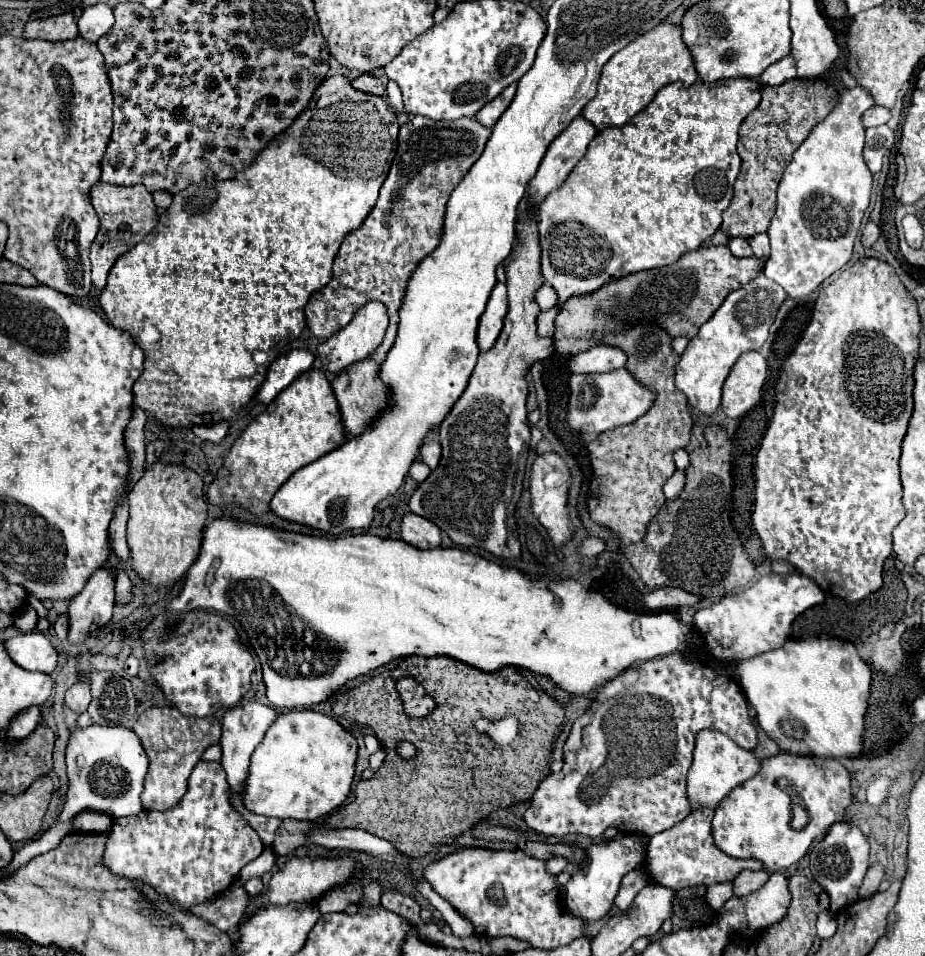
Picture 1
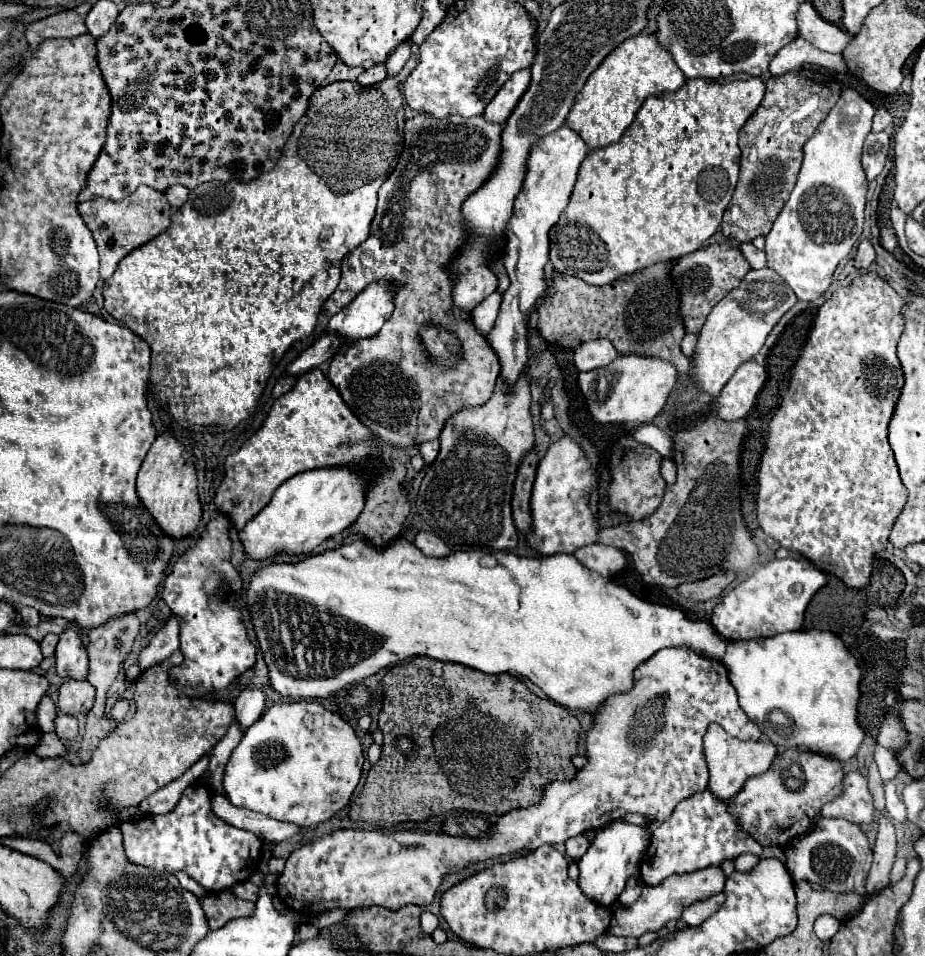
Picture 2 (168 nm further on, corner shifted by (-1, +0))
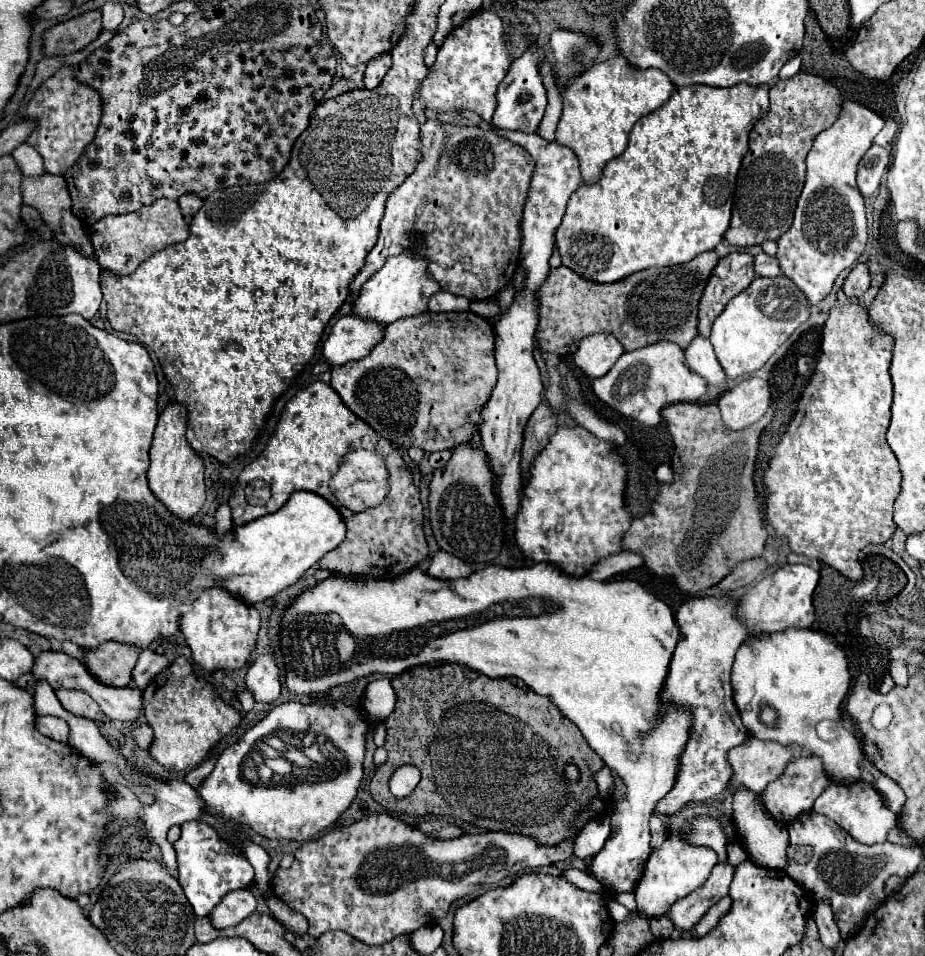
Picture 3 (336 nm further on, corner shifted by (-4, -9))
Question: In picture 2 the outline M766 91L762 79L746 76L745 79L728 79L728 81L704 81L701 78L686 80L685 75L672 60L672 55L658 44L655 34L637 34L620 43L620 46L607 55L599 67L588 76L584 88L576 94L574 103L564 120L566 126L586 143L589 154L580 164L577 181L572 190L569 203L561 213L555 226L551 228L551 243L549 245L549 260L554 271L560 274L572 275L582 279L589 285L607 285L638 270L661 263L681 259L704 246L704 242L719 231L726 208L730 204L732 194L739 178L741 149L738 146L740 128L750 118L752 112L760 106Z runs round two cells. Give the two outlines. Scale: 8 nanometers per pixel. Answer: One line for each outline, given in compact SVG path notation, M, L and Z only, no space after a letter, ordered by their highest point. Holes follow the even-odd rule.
M637 34L620 43L620 46L592 71L587 83L584 83L584 88L576 94L564 123L580 135L589 152L607 147L621 139L648 97L676 91L684 82L685 75L672 60L670 52L658 44L655 34Z
M746 76L745 79L728 79L728 81L704 81L701 78L686 80L680 89L663 93L661 96L648 97L636 112L634 121L617 143L589 152L580 164L577 181L572 190L569 203L561 213L555 226L551 228L551 243L549 245L549 260L554 271L560 274L572 275L582 279L589 285L607 285L638 270L661 263L681 259L704 246L704 242L719 231L726 208L730 204L732 194L739 178L741 149L738 146L740 128L750 118L752 112L760 106L766 91L762 79Z

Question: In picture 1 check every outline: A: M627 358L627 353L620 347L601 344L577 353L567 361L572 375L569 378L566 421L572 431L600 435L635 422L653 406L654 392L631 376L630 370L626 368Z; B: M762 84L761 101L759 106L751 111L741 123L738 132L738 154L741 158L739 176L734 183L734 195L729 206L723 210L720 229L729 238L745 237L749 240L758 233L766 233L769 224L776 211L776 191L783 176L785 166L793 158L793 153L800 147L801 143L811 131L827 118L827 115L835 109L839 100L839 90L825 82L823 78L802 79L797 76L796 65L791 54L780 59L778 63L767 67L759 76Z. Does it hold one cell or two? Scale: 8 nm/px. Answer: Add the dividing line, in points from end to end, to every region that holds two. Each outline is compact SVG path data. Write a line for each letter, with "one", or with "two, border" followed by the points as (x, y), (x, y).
A: two, border (625, 368), (621, 367), (600, 373), (572, 374)
B: two, border (797, 76), (781, 84), (766, 84), (762, 86)

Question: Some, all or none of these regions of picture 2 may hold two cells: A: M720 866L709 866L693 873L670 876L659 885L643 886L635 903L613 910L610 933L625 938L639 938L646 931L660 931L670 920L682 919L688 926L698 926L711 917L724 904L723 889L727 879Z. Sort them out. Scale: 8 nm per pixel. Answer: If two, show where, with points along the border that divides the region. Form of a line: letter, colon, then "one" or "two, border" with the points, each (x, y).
A: two, border (722, 892), (716, 892), (703, 900), (690, 904), (681, 913), (681, 917)

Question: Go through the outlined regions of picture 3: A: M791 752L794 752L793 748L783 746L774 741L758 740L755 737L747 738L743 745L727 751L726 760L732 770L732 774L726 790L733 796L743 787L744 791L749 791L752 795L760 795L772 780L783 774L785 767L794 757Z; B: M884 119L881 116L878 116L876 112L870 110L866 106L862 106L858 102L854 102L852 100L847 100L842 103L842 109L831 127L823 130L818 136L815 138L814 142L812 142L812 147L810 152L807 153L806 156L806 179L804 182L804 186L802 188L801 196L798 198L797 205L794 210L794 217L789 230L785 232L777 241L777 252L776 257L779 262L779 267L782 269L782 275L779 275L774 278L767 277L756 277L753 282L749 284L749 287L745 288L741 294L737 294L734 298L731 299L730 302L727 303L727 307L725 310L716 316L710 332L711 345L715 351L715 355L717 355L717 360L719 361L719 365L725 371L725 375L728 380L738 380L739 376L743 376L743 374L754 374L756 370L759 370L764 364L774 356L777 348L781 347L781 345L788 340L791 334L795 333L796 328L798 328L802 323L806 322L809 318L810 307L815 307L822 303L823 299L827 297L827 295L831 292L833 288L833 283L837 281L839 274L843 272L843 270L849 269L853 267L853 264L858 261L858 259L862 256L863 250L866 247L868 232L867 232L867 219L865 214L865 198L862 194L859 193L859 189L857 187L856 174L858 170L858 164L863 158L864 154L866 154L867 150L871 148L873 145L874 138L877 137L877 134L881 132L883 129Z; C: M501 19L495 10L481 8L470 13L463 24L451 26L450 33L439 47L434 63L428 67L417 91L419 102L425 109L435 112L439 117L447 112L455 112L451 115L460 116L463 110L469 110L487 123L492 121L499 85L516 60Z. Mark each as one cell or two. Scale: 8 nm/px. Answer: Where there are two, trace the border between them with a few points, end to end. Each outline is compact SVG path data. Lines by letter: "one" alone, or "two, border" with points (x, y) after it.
A: one
B: two, border (782, 275), (785, 275), (804, 295), (809, 307)
C: one

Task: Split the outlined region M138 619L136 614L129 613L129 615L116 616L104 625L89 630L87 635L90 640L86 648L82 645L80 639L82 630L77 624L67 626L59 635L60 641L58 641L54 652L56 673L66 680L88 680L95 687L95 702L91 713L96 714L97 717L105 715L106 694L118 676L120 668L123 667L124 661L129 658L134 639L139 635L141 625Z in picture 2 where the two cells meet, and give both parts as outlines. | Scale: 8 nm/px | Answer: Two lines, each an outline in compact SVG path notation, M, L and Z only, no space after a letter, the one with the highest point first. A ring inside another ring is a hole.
M129 613L129 615L116 616L108 620L104 625L89 630L87 633L88 647L86 647L87 657L89 660L89 674L87 680L95 687L95 702L91 710L92 714L97 717L103 717L105 714L105 702L107 699L107 692L110 685L114 683L116 676L118 676L120 668L123 667L124 661L128 659L134 639L138 636L140 621L136 614Z
M77 624L67 626L55 647L56 673L66 680L85 681L89 674L89 660L80 639L81 631Z

